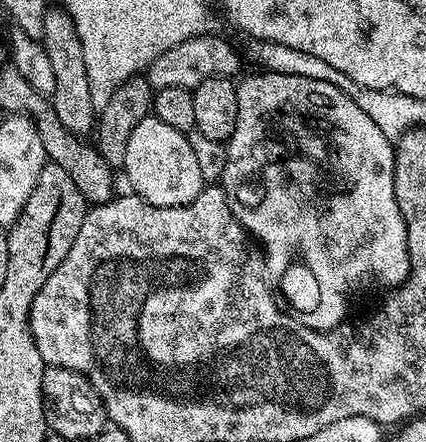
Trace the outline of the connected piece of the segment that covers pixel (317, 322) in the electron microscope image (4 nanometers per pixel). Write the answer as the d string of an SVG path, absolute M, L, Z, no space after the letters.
M258 70L255 76L245 76L243 75L237 81L236 130L230 135L226 144L226 161L220 186L226 192L232 214L260 245L264 253L267 277L272 281L281 303L305 328L313 328L316 332L326 332L330 328L338 327L347 319L346 303L349 302L350 296L370 287L393 290L406 281L410 259L404 218L400 214L400 206L396 202L394 189L395 145L388 138L384 138L380 126L376 126L376 122L372 122L372 118L368 118L368 114L364 114L364 110L360 110L360 106L356 106L352 98L348 98L348 94L332 86L332 82L320 82L316 78L304 78L296 74L280 74L265 70Z

